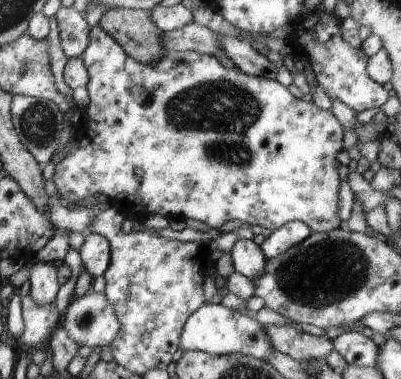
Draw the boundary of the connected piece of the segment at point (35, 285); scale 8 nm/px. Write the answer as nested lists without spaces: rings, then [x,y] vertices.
[[[38,263],[29,273],[29,285],[31,285],[28,294],[34,299],[36,304],[44,306],[56,301],[58,291],[60,290],[59,280],[56,274],[56,263]]]

